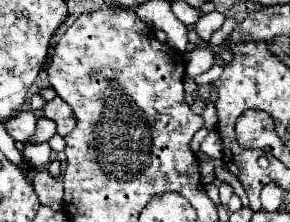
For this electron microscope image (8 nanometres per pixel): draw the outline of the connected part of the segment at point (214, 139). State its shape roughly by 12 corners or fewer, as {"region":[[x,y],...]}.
{"region":[[216,130],[200,144],[206,156],[222,158],[222,142]]}

